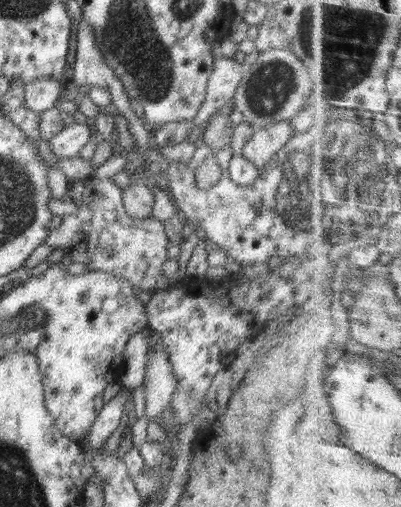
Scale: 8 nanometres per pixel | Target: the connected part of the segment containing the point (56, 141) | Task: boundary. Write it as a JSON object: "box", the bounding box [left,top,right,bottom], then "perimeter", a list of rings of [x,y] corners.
{"box":[49,119,94,159],"perimeter":[[[79,119],[71,126],[65,126],[52,140],[49,140],[50,150],[59,159],[78,157],[80,150],[94,137],[92,126]]]}

